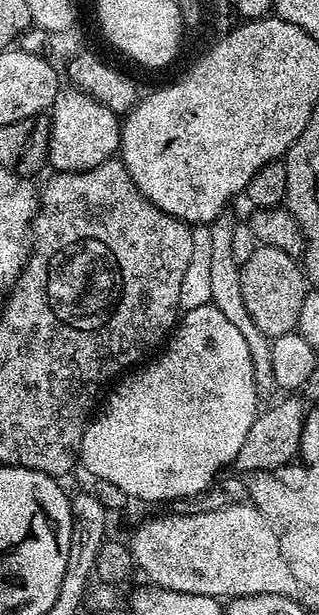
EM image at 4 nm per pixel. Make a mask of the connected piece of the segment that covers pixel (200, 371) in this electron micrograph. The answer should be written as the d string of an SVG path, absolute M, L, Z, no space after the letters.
M212 303L197 307L194 310L185 311L180 318L179 324L176 326L175 332L168 338L167 344L164 346L164 349L166 348L165 354L158 361L150 360L148 364L141 367L146 367L146 369L138 368L136 371L122 376L112 386L112 389L114 388L113 394L109 398L107 398L108 396L104 398L104 401L106 400L105 406L103 406L103 401L99 412L85 428L79 461L82 466L85 464L86 471L91 475L90 478L106 481L107 483L115 483L115 487L120 487L130 499L137 500L138 497L141 501L169 501L172 497L188 499L194 495L206 492L211 485L209 480L224 465L232 466L236 462L239 447L243 447L243 439L247 439L247 431L251 431L251 423L259 412L259 404L257 405L257 381L253 378L253 353L249 350L249 341L244 337L245 335L242 329L234 327L223 316L223 311L216 309Z

